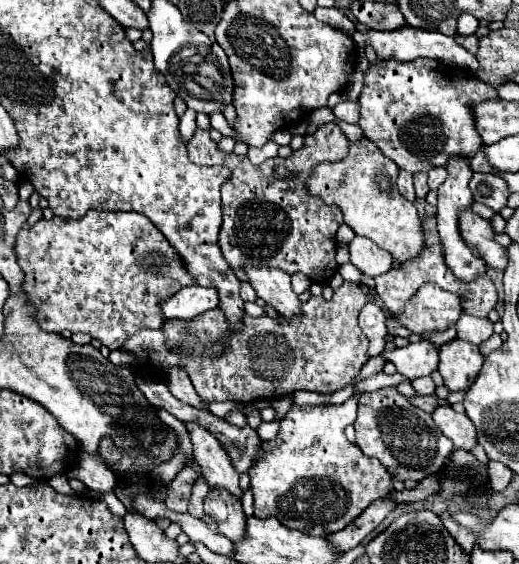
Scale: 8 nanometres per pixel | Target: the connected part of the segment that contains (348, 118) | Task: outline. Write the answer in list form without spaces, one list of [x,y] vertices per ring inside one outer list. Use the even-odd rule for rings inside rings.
[[[343,100],[339,102],[335,108],[333,108],[333,114],[337,116],[337,120],[343,120],[343,122],[349,122],[349,124],[357,124],[359,122],[359,100]]]

